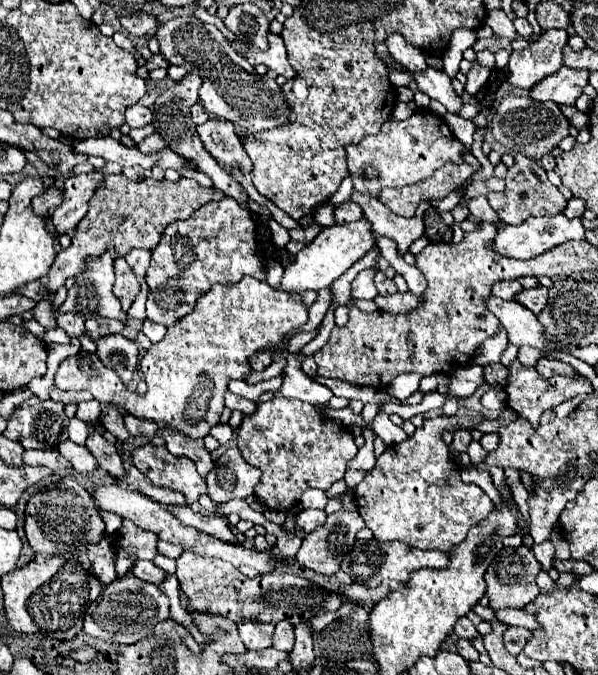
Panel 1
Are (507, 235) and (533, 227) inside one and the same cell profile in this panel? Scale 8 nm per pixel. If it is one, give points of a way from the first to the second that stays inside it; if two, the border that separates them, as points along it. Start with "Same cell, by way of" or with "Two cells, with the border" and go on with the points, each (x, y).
Same cell, by way of (520, 231)

